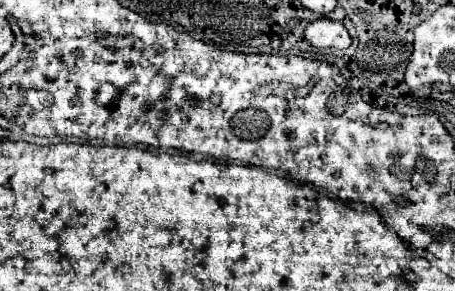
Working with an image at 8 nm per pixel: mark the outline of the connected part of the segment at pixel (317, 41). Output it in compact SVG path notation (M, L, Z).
M318 18L310 22L304 36L312 46L318 46L318 48L328 48L328 46L348 48L352 44L352 38L346 26L342 22L328 20L328 18Z

